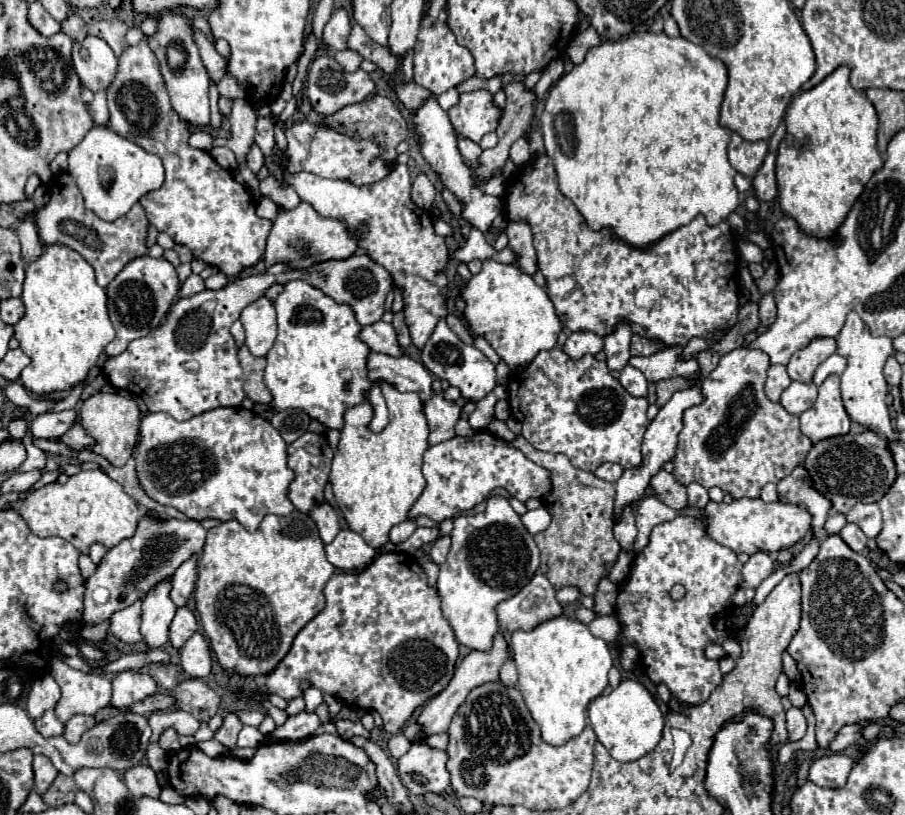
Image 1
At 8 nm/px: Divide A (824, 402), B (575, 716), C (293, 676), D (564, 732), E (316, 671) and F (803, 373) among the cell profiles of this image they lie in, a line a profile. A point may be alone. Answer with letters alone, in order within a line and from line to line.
A
B D
C E
F

